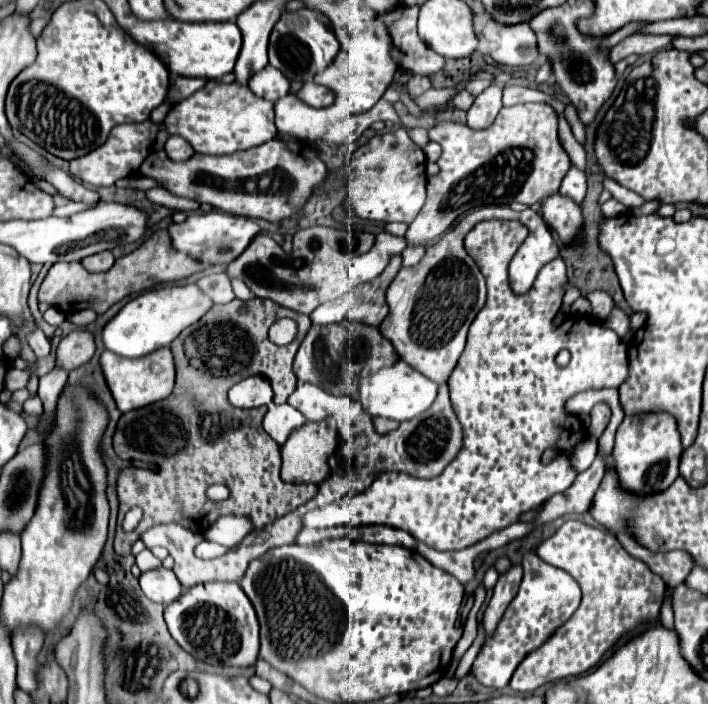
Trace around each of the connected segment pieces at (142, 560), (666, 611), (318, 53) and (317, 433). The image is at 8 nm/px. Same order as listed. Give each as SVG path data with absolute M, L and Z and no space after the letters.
M143 550L143 552L137 554L135 558L137 558L137 566L139 566L141 572L147 572L147 570L153 570L153 568L161 566L161 562L159 562L149 550Z
M667 588L665 590L665 598L663 598L663 604L661 604L661 624L667 624L669 628L673 628L673 608L671 608L671 596L673 596L673 590Z
M301 8L297 12L283 12L269 38L269 64L281 70L289 80L311 82L315 74L327 68L339 52L339 40L331 30L331 22L321 12Z
M303 424L303 428L291 432L285 446L281 448L283 454L283 468L281 468L281 480L295 482L295 484L319 484L329 476L329 464L327 458L335 452L339 440L337 426L309 426Z

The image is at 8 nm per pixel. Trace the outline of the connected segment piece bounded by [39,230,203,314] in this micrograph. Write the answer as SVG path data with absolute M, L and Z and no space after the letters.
M157 230L135 252L115 260L113 268L107 272L91 274L91 272L83 270L79 262L53 264L39 288L39 300L51 302L55 308L59 308L65 314L73 314L83 308L93 308L97 314L103 314L107 308L111 308L115 302L127 298L129 294L153 288L163 282L183 280L201 270L203 270L203 264L199 264L199 260L191 260L191 256L187 256L187 252L175 252L167 230Z

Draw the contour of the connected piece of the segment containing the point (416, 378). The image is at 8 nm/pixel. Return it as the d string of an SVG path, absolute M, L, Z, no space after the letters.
M399 360L397 364L383 368L371 376L371 380L369 380L369 408L367 410L371 416L383 416L383 418L391 418L397 422L405 422L405 420L411 420L413 416L419 416L433 404L433 400L437 396L437 388L439 386L435 382L425 378L421 372L417 372L403 360Z

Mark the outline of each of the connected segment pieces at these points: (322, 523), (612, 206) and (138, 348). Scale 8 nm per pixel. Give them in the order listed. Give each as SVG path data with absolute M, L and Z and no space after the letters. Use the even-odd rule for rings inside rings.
M487 220L479 222L465 236L465 248L487 280L487 302L473 320L467 346L459 358L459 364L449 376L451 402L463 426L463 446L457 458L443 470L443 474L431 480L421 480L399 472L381 474L365 492L351 498L345 496L337 502L307 512L303 518L305 526L329 528L339 524L381 524L405 530L435 550L461 550L517 522L523 512L535 508L535 504L543 504L543 500L547 500L551 494L563 492L573 484L577 472L571 470L569 458L573 448L585 438L585 430L579 418L563 412L563 406L571 396L583 390L619 388L629 374L627 346L613 330L588 316L571 316L560 326L553 324L553 318L561 308L561 298L567 283L566 266L561 258L555 258L539 272L533 288L527 294L515 296L511 292L507 282L507 266L528 235L527 227L517 220ZM561 350L571 352L571 362L565 368L557 366L555 362L555 356ZM553 446L559 450L559 456L549 464L541 464L541 454Z
M607 200L605 204L601 204L601 210L603 210L603 214L607 216L607 218L615 218L615 216L621 216L621 214L625 214L627 212L627 208L623 208L623 204L619 204L617 200Z
M197 284L165 286L145 292L125 304L119 314L103 328L105 348L125 358L145 356L157 348L169 346L187 326L199 322L211 310L211 306L213 300Z

